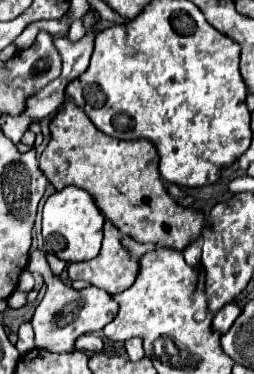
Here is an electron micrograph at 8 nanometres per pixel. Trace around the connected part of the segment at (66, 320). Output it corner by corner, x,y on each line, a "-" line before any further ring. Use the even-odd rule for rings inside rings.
33,252
27,268
29,270
47,270
43,274
47,292
45,292
43,300
39,302
39,306
35,308
35,314
31,318
31,326
35,332
35,348
45,348
47,352
57,352
57,354
73,352
79,336
103,330
103,326
113,320
113,314
117,314
117,304
109,298
109,294
105,290
95,288
95,286
89,286
85,290
75,290
71,286
65,286
57,276
53,276
49,272
43,252

